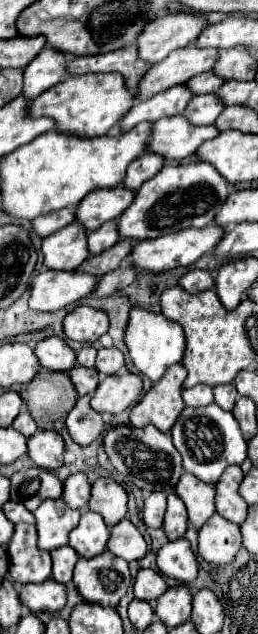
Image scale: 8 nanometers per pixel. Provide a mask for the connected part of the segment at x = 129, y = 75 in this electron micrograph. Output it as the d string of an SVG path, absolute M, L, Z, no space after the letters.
M129 46L89 58L73 58L67 62L67 70L73 76L93 74L93 72L119 72L125 78L125 86L129 90L135 90L143 74L149 70L149 64L139 60L135 46Z

